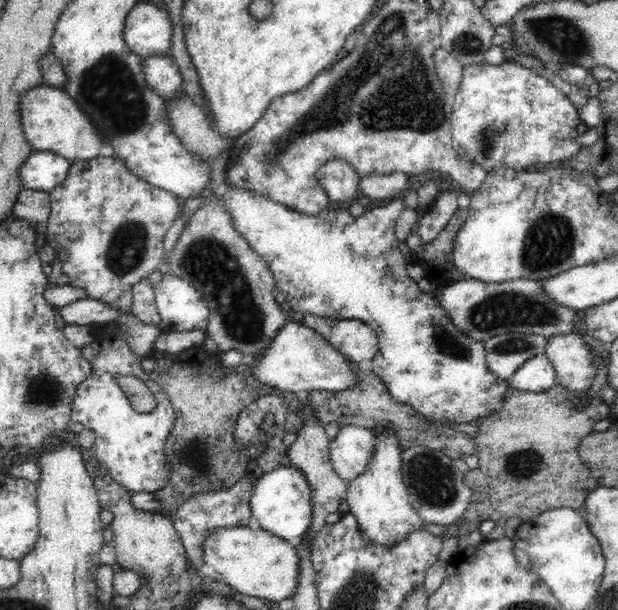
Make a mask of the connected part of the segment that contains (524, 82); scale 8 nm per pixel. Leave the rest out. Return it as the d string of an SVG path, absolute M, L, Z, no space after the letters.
M503 62L497 66L482 63L463 68L461 84L452 104L450 127L456 155L482 166L487 172L497 167L520 171L537 163L564 162L577 154L582 147L579 140L589 128L583 124L580 110L567 95L537 71L517 62Z

